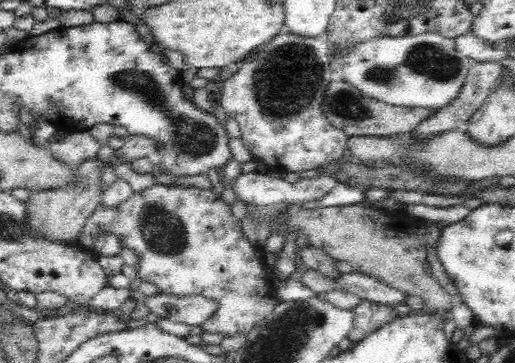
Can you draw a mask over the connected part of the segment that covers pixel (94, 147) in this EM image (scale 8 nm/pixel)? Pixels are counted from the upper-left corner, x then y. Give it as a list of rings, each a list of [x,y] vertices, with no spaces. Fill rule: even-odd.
[[[88,131],[71,132],[70,136],[66,136],[62,142],[50,138],[47,147],[62,162],[77,166],[97,158],[96,152],[101,150],[100,142]]]

